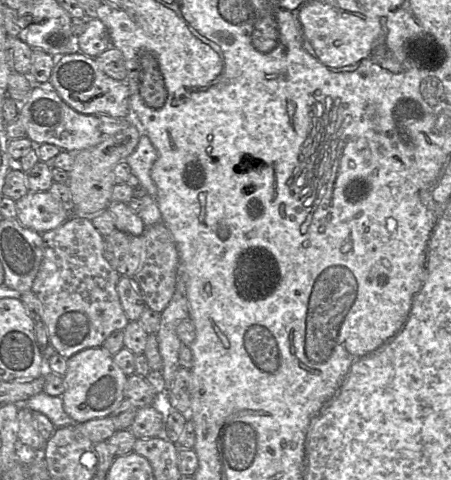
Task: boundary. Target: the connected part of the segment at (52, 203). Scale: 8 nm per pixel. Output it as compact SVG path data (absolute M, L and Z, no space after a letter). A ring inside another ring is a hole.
M48 191L28 192L16 200L16 219L26 228L40 234L60 227L70 218L73 205L63 204Z

